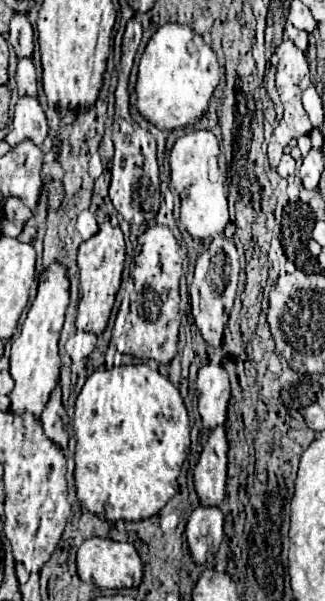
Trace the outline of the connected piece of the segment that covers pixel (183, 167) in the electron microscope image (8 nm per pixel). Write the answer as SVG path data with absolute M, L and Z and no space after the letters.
M207 129L191 131L179 137L169 155L171 183L181 197L181 227L193 241L207 245L223 233L229 223L227 213L227 175L219 167L219 141Z

